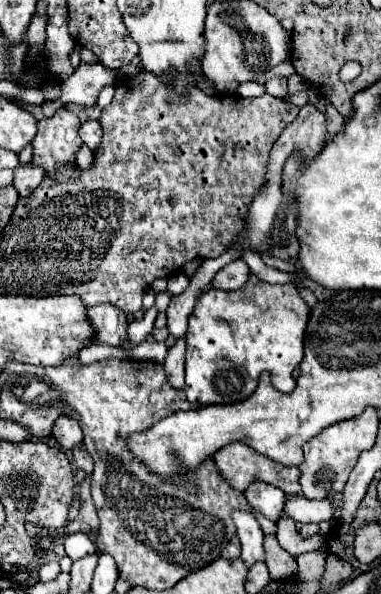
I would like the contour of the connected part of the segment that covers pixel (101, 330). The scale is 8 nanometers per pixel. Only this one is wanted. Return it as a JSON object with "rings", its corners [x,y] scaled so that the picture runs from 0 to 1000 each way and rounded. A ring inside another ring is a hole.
{"rings":[[[255,512],[234,519],[234,535],[244,552],[255,556],[249,572],[234,579],[286,579],[286,582],[318,582],[333,576],[333,535],[328,529],[297,515],[297,512]]]}

